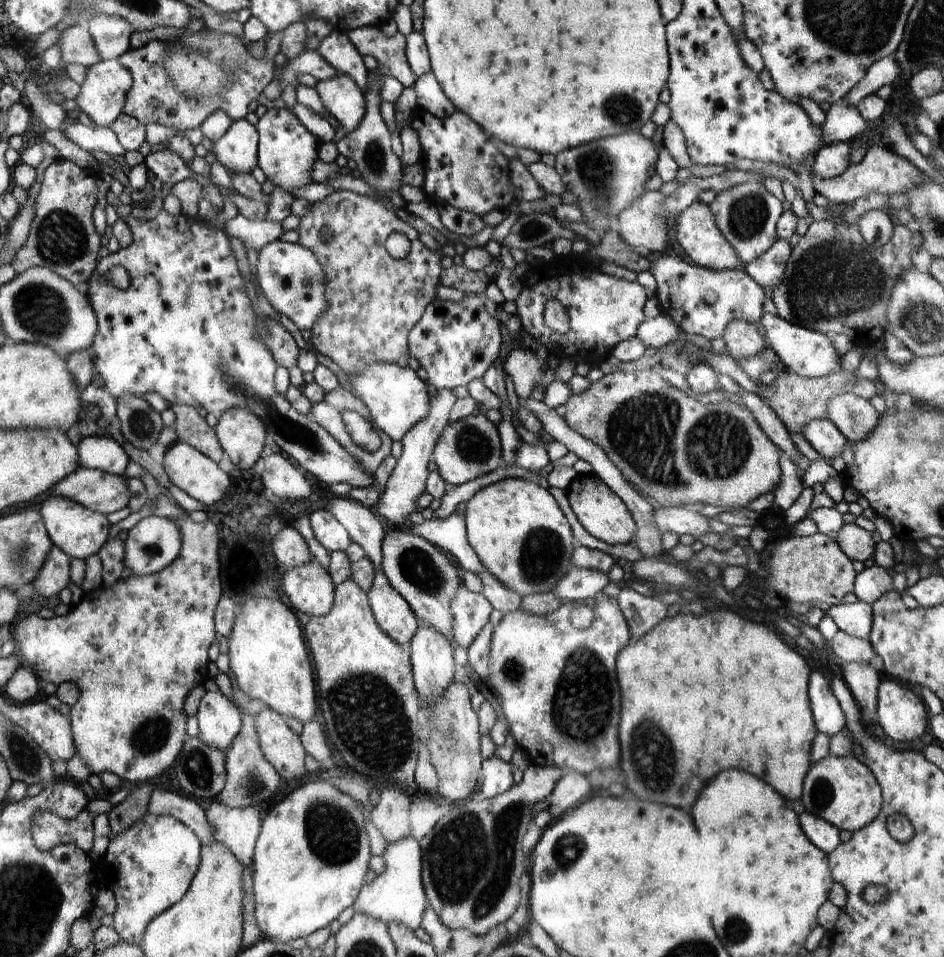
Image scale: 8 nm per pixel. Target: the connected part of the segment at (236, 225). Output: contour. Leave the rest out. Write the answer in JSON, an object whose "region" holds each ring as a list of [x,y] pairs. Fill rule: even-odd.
{"region":[[[238,213],[233,219],[230,219],[227,224],[224,224],[229,234],[241,240],[246,248],[250,247],[254,252],[258,252],[265,244],[278,240],[286,232],[281,225],[281,222],[269,221],[264,219],[260,222],[248,220],[248,217]]]}

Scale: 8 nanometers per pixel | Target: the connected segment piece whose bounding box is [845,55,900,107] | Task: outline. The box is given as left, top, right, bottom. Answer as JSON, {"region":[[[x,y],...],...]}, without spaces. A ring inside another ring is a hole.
{"region":[[[894,55],[876,61],[866,76],[845,96],[847,103],[856,107],[863,98],[874,94],[884,84],[892,85],[900,72],[897,62]]]}

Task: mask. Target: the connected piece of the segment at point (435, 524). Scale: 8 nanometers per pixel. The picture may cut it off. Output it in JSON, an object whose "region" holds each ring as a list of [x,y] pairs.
{"region":[[[456,509],[446,518],[426,519],[422,524],[413,525],[408,530],[412,535],[421,536],[440,549],[453,553],[464,570],[470,570],[474,574],[488,573],[472,547],[464,540],[467,532],[465,516],[457,513]]]}

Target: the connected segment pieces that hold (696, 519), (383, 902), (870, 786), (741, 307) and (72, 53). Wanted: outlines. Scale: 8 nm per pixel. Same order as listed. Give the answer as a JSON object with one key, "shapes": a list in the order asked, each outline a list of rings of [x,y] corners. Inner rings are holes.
{"shapes":[[[[660,507],[653,512],[656,526],[659,526],[661,535],[663,532],[676,532],[692,534],[695,538],[712,532],[710,529],[710,518],[701,515],[699,511],[693,511],[687,507]]],[[[412,836],[388,845],[382,856],[386,870],[370,884],[364,883],[354,901],[356,913],[366,913],[384,924],[403,924],[415,931],[423,919],[424,910],[429,906],[421,879],[421,848]]],[[[854,754],[847,757],[828,755],[808,769],[799,799],[809,813],[831,822],[841,831],[850,830],[853,833],[876,820],[883,803],[883,794],[872,771]]],[[[665,253],[651,259],[649,271],[656,279],[659,308],[689,335],[700,335],[711,341],[723,337],[730,321],[760,323],[764,314],[764,289],[742,269],[713,271]]],[[[84,24],[64,29],[57,44],[62,51],[62,65],[74,62],[88,68],[101,61],[93,38]]]]}

